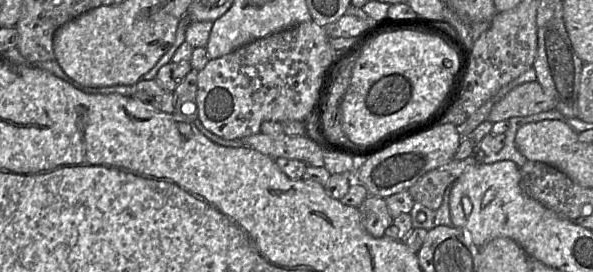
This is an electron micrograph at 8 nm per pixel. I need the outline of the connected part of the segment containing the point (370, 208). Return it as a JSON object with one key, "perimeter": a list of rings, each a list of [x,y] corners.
{"perimeter":[[[369,195],[358,209],[367,232],[375,238],[383,237],[393,221],[385,199]]]}

